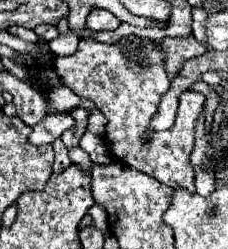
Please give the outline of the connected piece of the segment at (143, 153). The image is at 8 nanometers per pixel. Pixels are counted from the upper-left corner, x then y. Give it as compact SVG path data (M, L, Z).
M135 36L117 44L81 40L73 56L57 56L53 66L65 86L81 98L93 100L95 108L107 118L107 140L119 162L145 172L171 188L185 188L191 194L195 192L195 170L189 156L193 152L195 124L205 96L187 90L179 98L179 112L173 128L167 132L149 132L149 118L157 114L157 104L171 84L169 74L163 68L161 48L155 42Z

